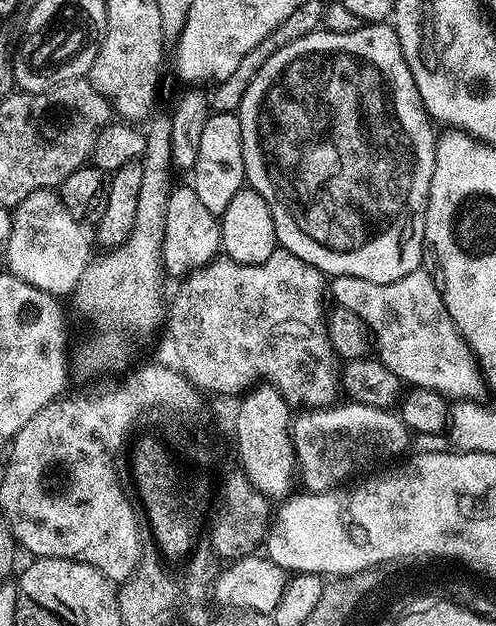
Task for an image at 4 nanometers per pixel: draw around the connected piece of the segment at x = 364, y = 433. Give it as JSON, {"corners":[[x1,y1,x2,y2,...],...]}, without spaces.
{"corners":[[351,401,340,402,301,410,297,414,300,416,297,419,295,416,290,423,292,449,296,454,294,467,298,472,299,482,301,479,308,486,305,488,312,493,343,488,349,481,376,469,371,467,399,460,405,454,403,451,410,447,408,427,395,410,384,410]]}

